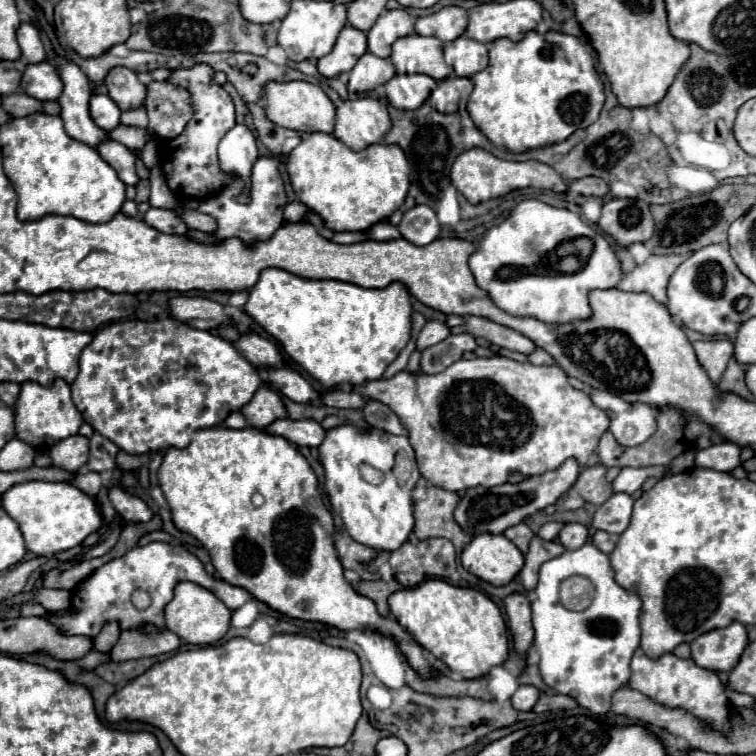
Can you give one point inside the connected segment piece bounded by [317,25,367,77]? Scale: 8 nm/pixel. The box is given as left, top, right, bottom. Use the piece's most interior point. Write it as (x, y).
(351, 44)

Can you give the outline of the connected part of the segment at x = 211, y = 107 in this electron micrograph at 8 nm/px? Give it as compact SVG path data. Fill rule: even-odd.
M197 63L187 69L173 69L171 77L167 79L173 85L179 85L189 91L193 117L185 125L185 129L175 139L161 139L159 141L159 155L161 167L167 179L169 189L181 197L179 201L187 201L187 197L197 197L195 201L203 201L199 197L213 197L217 195L235 175L223 173L217 159L217 145L223 135L235 125L235 107L229 93L213 81L215 69L207 63Z

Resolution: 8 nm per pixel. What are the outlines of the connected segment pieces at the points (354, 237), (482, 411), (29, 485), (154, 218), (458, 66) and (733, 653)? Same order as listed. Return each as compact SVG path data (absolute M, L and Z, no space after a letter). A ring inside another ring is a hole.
M335 233L333 235L333 239L331 241L335 241L335 243L359 243L359 241L363 241L367 235L365 233Z
M503 355L459 359L435 375L401 371L393 379L365 383L363 391L397 413L415 449L419 471L429 485L453 493L479 485L503 485L511 473L521 473L523 477L539 475L557 469L567 457L575 457L579 465L585 465L589 455L595 453L601 435L609 429L607 415L591 403L585 391L577 391L567 383L563 369L557 365L535 367Z
M47 481L19 483L1 495L1 509L19 525L27 549L41 557L51 557L79 545L89 533L101 527L97 503L75 485Z
M149 209L143 217L143 223L147 223L149 227L161 231L161 233L169 233L169 235L183 235L187 231L187 225L169 209Z
M461 35L445 43L445 63L451 65L459 77L471 77L487 67L487 45Z
M731 623L723 629L713 629L691 641L691 659L711 671L731 671L747 645L747 631L743 623Z

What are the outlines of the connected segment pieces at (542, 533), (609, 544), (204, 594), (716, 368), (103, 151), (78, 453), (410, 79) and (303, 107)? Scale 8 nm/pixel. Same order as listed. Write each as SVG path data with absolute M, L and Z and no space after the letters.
M551 521L551 523L545 523L541 529L539 529L539 537L541 539L545 539L545 541L553 541L555 537L557 537L557 533L561 531L561 527L563 527L563 523L557 523L557 521Z
M597 531L595 535L593 535L593 539L591 539L599 549L603 549L605 553L611 553L613 551L613 547L615 547L615 541L617 541L617 537L615 535L611 535L611 533L607 533L607 531Z
M181 581L177 583L173 591L173 599L165 605L163 609L165 615L165 627L185 639L191 645L215 645L229 629L229 619L231 619L231 609L223 605L209 589L191 583L191 581Z
M729 339L695 341L693 349L695 349L699 365L705 369L709 379L717 385L727 369L729 359L733 357L733 343Z
M107 139L97 145L99 155L117 171L119 179L127 185L137 185L139 177L135 173L135 155L125 145L119 145L113 139Z
M83 435L67 437L67 439L59 441L49 453L51 453L55 467L77 473L81 467L85 467L87 459L89 459L89 439Z
M395 75L385 83L385 93L393 107L415 111L425 103L435 87L437 81L427 75Z
M289 81L289 83L271 83L263 91L263 99L267 101L267 117L269 121L295 129L295 131L321 131L321 133L333 133L335 129L335 105L333 101L325 95L325 91L313 83L307 81Z

